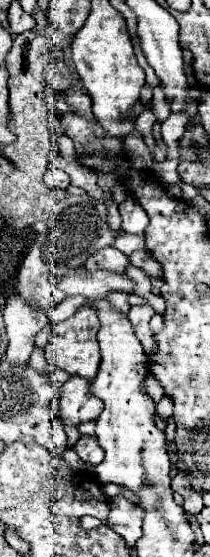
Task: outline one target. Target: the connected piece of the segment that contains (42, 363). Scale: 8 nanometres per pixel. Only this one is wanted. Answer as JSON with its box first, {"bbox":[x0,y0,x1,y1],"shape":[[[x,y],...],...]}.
{"bbox":[30,349,52,375],"shape":[[[34,349],[34,353],[32,353],[32,359],[30,359],[30,367],[32,369],[36,369],[40,375],[48,375],[50,371],[52,371],[52,367],[48,365],[48,361],[46,361],[46,355],[44,355],[44,351],[42,349]]]}

